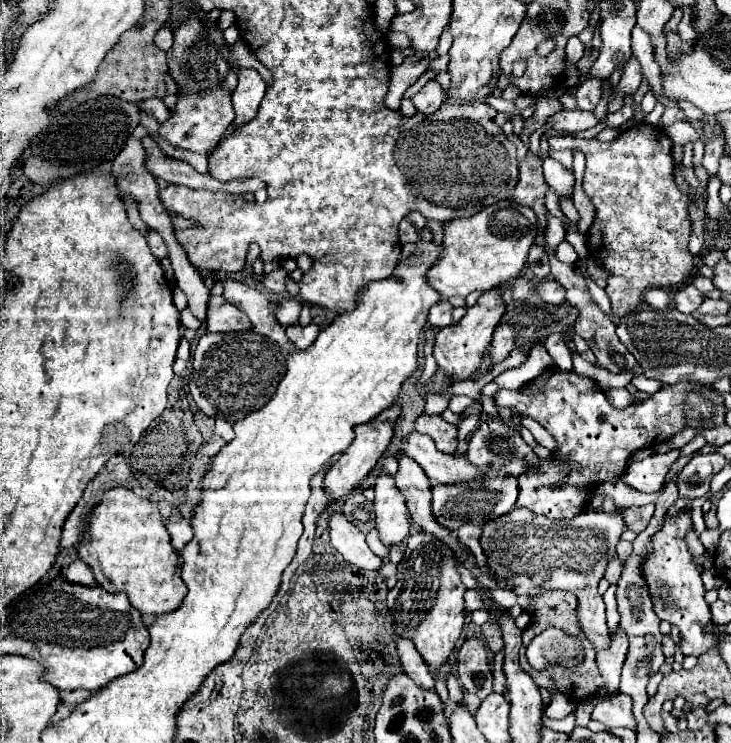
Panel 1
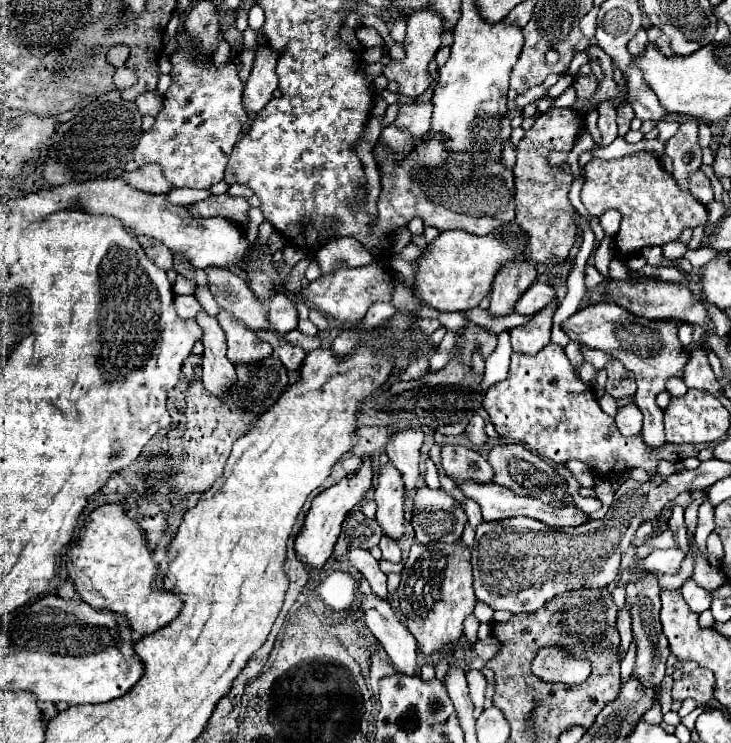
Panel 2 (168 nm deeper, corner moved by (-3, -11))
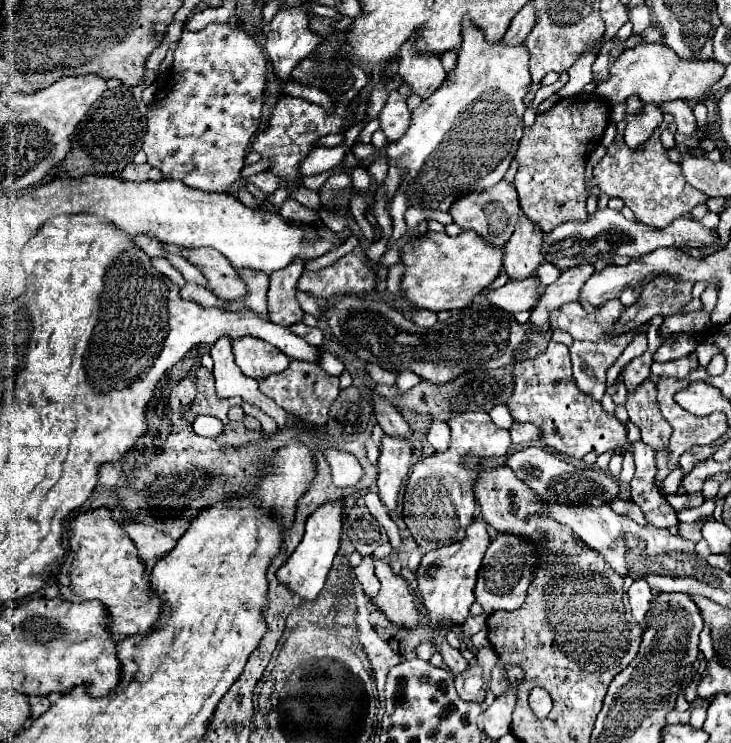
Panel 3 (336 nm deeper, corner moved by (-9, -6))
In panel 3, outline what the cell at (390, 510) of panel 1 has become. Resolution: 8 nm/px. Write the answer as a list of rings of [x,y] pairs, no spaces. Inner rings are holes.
[[[388,437],[382,439],[378,459],[378,491],[388,511],[396,509],[400,487],[410,473],[410,457],[412,449],[408,447],[408,443],[400,443],[398,439]]]

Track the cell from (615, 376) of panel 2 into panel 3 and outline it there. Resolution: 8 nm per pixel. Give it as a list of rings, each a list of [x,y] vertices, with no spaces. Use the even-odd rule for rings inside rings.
[[[650,379],[640,383],[632,393],[626,393],[624,407],[630,415],[630,421],[640,427],[644,443],[648,443],[652,449],[668,445],[672,429],[668,421],[660,415],[656,385]]]

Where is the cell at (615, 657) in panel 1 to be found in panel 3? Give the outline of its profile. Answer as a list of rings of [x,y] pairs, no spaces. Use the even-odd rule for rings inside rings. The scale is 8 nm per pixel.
[[[636,579],[632,587],[628,589],[628,597],[630,597],[630,607],[632,607],[632,617],[642,625],[644,615],[650,607],[650,599],[652,599],[652,591],[648,583],[644,579]]]

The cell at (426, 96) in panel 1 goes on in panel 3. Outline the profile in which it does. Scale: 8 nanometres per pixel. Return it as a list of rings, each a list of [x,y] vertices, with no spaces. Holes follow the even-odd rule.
[[[390,91],[386,105],[380,111],[380,129],[386,133],[388,141],[400,139],[410,127],[410,109],[406,105],[406,97],[398,91]]]

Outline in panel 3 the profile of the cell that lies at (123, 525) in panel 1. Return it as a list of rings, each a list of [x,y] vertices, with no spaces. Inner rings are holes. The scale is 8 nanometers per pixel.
[[[100,507],[88,513],[80,513],[70,521],[70,546],[72,553],[69,553],[66,562],[62,565],[62,571],[58,575],[60,593],[66,601],[86,601],[86,599],[98,599],[108,607],[108,613],[112,617],[112,633],[116,635],[144,635],[152,629],[156,619],[160,619],[162,601],[158,595],[154,595],[152,583],[146,581],[146,567],[132,543],[132,539],[124,533],[122,525],[114,521],[112,511],[108,507]]]

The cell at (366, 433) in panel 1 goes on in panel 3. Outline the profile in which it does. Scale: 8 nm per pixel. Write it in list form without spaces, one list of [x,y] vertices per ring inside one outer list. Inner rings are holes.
[[[344,497],[328,501],[328,503],[322,503],[322,507],[316,509],[308,517],[308,521],[306,521],[306,533],[304,533],[300,545],[288,557],[288,561],[284,563],[284,567],[278,571],[278,579],[284,581],[284,585],[292,587],[304,601],[314,601],[316,599],[316,595],[324,587],[328,571],[332,569],[332,561],[334,561],[338,545],[340,545],[342,509],[344,509]]]

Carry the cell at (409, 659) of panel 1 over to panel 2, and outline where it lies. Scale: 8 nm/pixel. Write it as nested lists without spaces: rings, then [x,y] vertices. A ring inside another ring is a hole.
[[[358,594],[358,600],[362,602],[364,608],[366,626],[382,644],[394,668],[404,674],[416,674],[416,658],[418,658],[416,640],[408,632],[408,628],[396,618],[390,604],[374,594]]]

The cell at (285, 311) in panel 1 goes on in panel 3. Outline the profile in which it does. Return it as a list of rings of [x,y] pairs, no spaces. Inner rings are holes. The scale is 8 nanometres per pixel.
[[[296,259],[288,267],[278,269],[270,275],[270,289],[268,289],[268,315],[272,323],[282,327],[290,327],[300,323],[304,311],[296,299],[296,283],[300,273],[304,271],[304,261]]]

